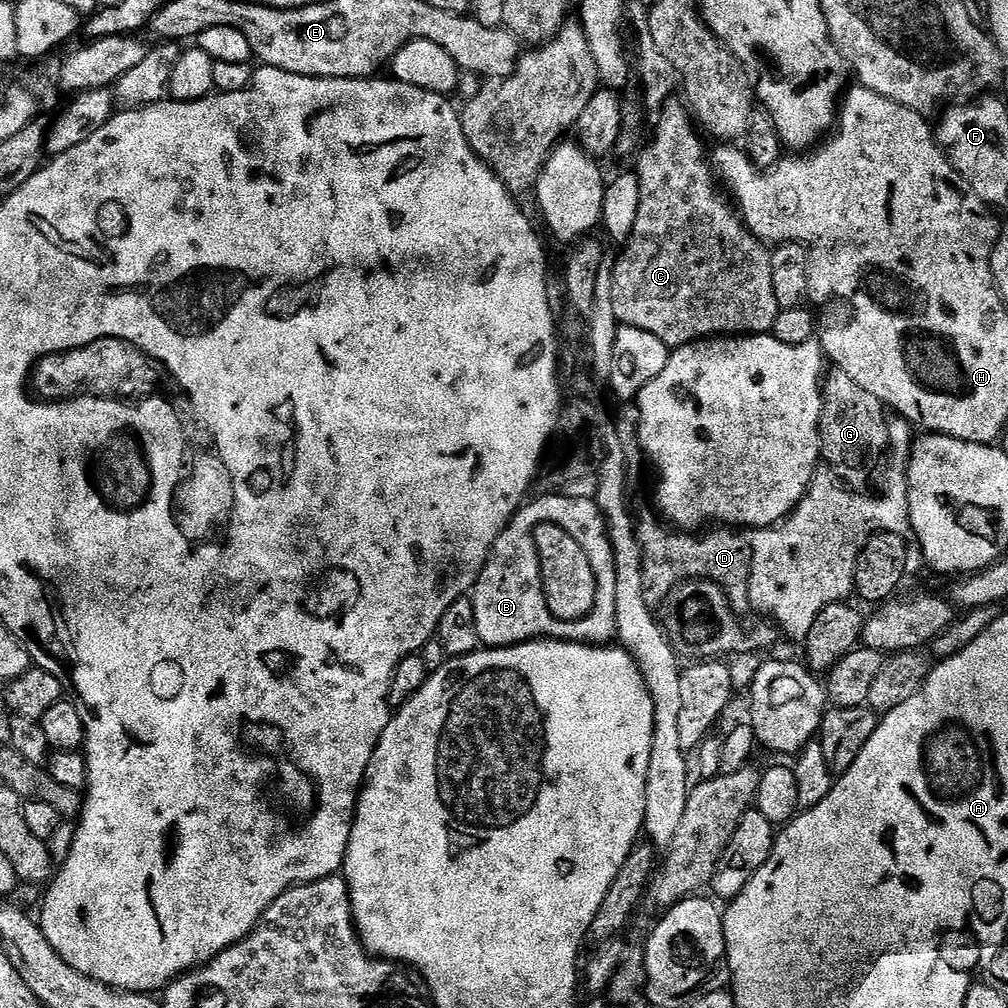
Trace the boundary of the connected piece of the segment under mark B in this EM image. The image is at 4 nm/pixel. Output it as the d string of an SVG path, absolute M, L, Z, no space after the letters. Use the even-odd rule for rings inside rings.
M544 494L541 500L525 503L520 511L513 516L512 521L504 527L504 533L498 537L492 553L488 556L486 566L478 578L478 582L472 587L470 599L474 606L474 622L478 626L478 638L481 645L486 648L512 648L516 644L525 644L531 640L570 640L583 642L593 646L604 646L615 637L616 611L614 610L614 582L616 571L614 570L614 550L610 546L608 528L605 526L604 515L600 512L595 499L572 501L568 496L552 496L556 494ZM550 523L566 530L576 543L584 550L590 566L595 568L597 582L596 606L590 610L590 614L580 621L562 622L550 614L547 599L544 596L540 563L534 555L532 545L532 531L540 524Z

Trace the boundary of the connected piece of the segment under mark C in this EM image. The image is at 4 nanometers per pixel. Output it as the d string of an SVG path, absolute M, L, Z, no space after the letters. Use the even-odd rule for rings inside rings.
M669 99L655 120L652 141L639 149L640 165L634 168L642 190L638 222L634 222L632 236L623 245L624 253L612 269L616 319L623 327L646 330L646 334L662 338L672 350L709 338L771 333L774 318L778 318L781 310L778 298L774 298L774 278L770 278L772 252L765 241L756 239L744 225L722 191L710 163L709 149L704 149L701 133L685 101Z

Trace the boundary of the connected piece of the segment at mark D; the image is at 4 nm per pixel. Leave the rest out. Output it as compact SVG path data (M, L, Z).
M655 511L652 512L637 515L634 520L638 546L642 546L642 598L646 598L646 606L656 610L667 604L672 591L686 580L709 580L724 591L735 612L747 613L750 608L751 543L728 526L716 526L708 530L713 532L703 534L673 530Z

